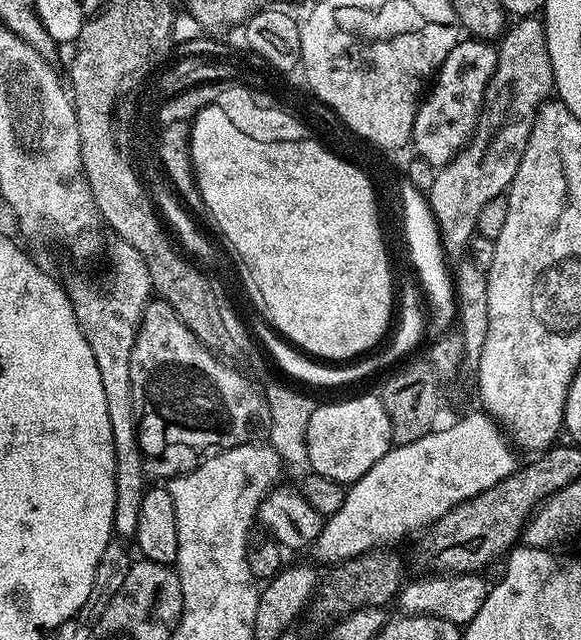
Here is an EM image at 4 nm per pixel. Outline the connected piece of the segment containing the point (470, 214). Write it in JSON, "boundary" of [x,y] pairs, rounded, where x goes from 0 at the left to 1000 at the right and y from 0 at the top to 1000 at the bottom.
{"boundary":[[[898,25],[886,34],[892,36],[886,41],[883,36],[862,55],[854,113],[838,136],[833,170],[816,214],[780,252],[752,267],[749,288],[737,300],[761,384],[775,406],[793,405],[800,398],[795,395],[804,395],[819,370],[833,319],[866,308],[876,298],[888,263],[895,263],[902,231],[909,231],[926,173],[940,164],[954,141],[950,94],[943,84],[943,56],[935,30]]]}

